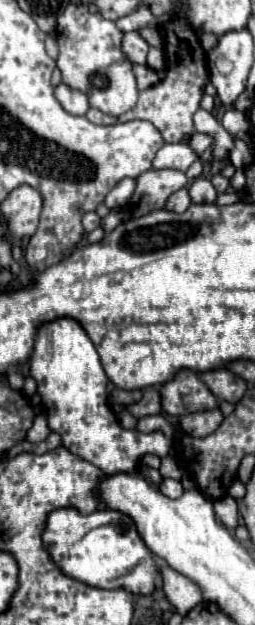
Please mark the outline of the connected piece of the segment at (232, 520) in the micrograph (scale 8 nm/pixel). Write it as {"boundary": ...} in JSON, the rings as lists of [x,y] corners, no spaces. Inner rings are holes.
{"boundary":[[[226,495],[222,499],[216,499],[214,501],[214,511],[216,511],[216,517],[222,525],[226,525],[228,529],[236,529],[238,527],[238,505],[236,505],[236,499]]]}

